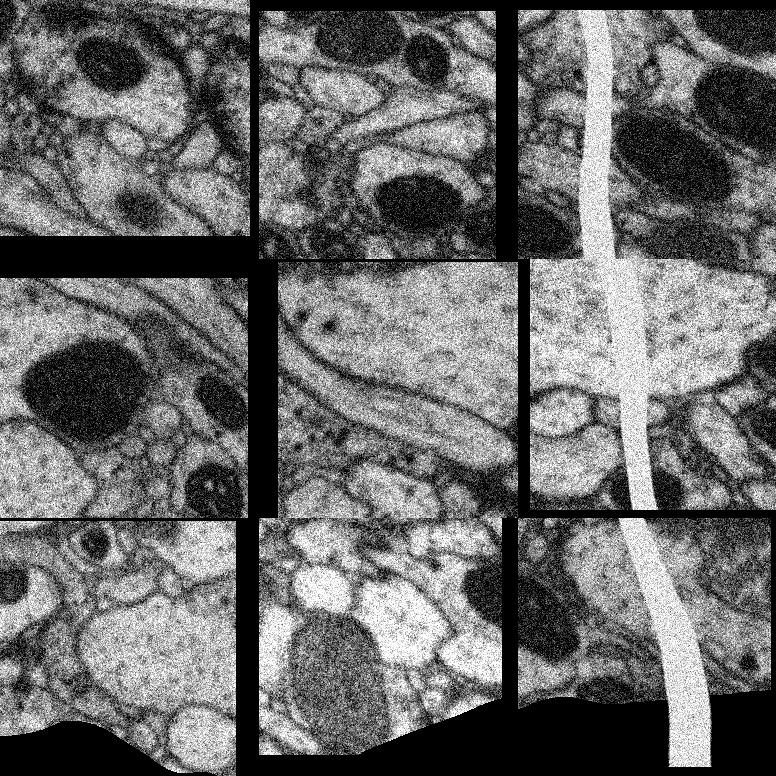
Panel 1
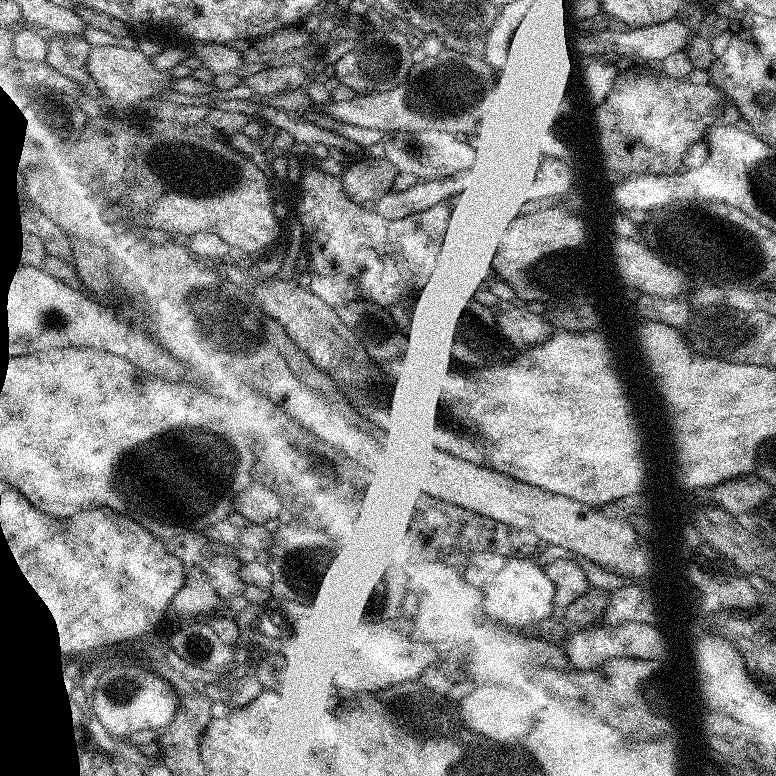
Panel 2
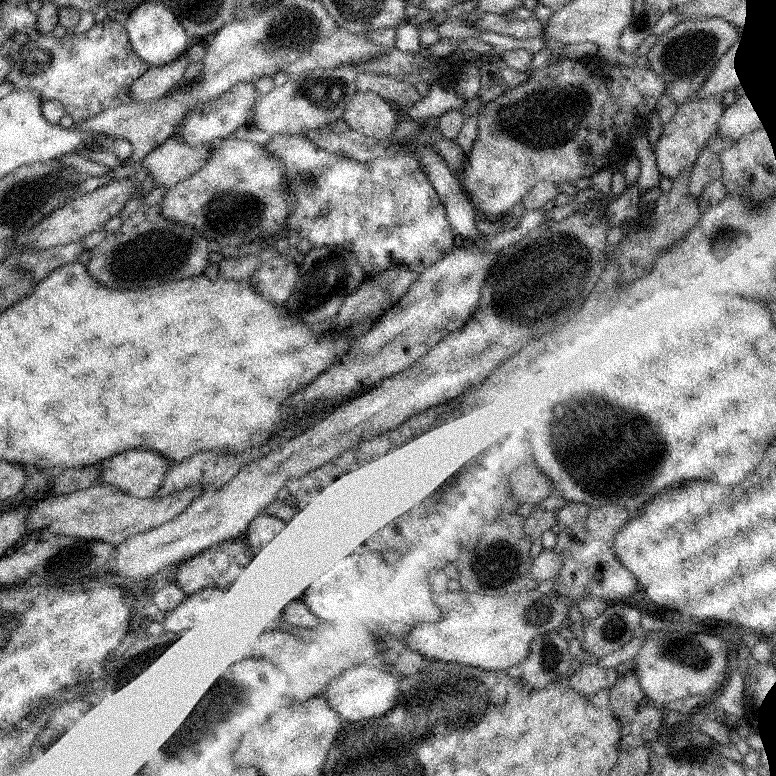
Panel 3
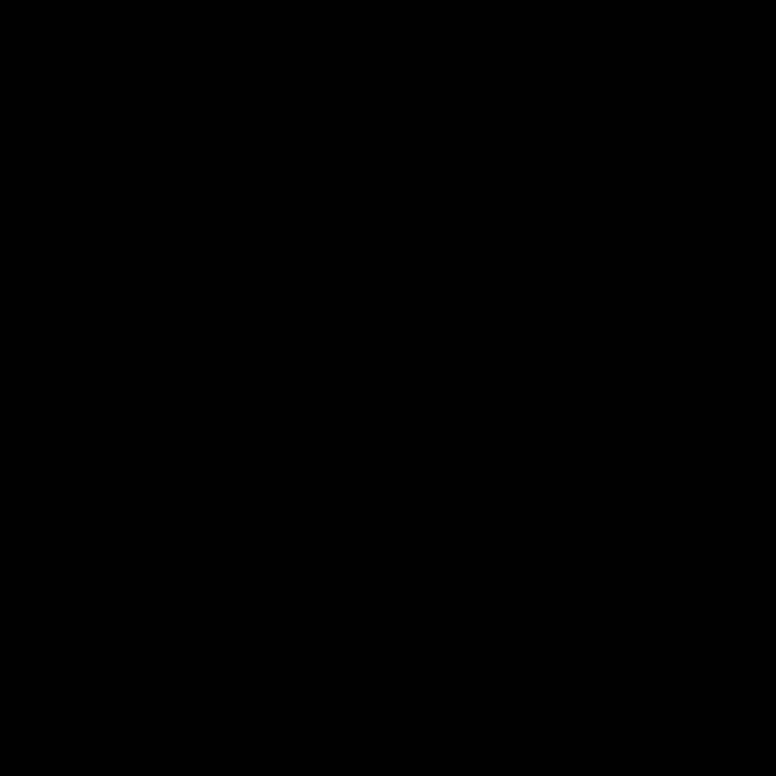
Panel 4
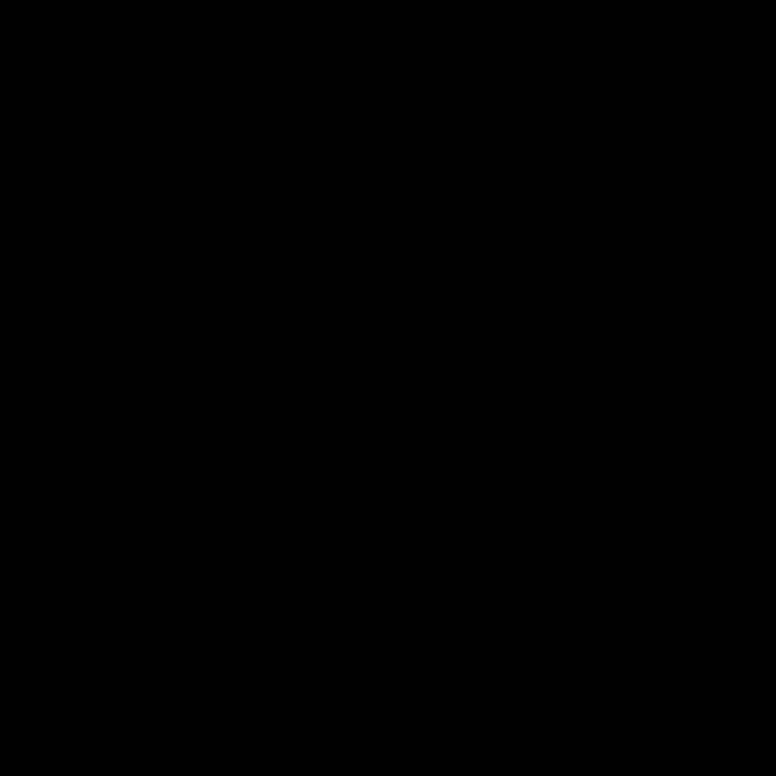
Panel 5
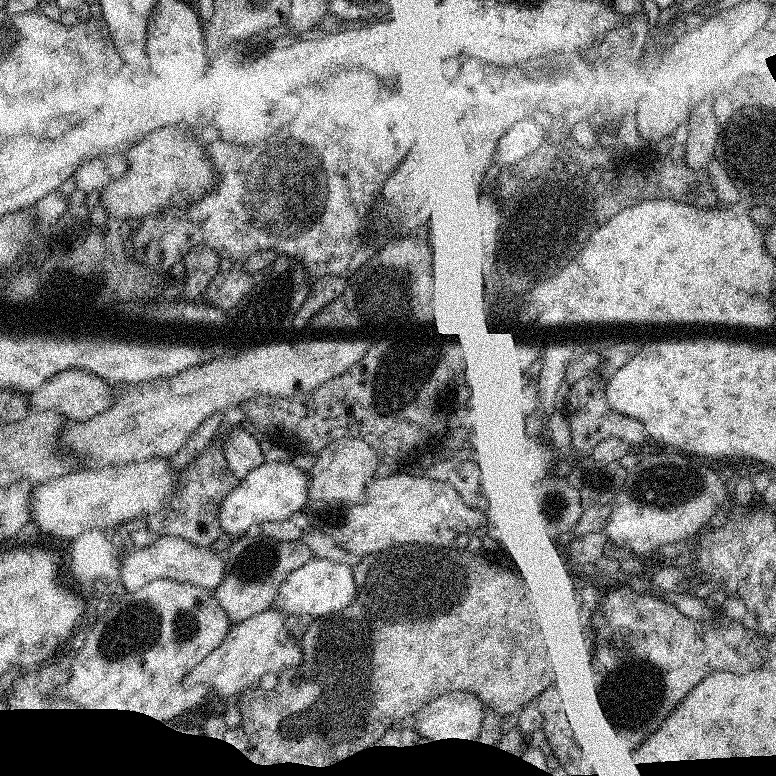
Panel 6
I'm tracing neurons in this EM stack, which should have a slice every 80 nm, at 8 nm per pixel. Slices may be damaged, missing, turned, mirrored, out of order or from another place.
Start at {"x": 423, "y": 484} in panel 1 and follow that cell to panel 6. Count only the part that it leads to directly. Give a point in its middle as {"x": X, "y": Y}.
{"x": 271, "y": 493}

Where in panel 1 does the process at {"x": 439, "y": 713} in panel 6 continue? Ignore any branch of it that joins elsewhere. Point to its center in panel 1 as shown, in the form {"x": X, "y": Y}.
{"x": 206, "y": 740}

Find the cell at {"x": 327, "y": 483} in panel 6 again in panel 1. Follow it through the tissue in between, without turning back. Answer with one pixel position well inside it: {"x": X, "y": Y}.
{"x": 322, "y": 511}

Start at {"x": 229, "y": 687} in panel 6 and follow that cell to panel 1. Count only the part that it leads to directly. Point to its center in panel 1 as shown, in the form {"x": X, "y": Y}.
{"x": 406, "y": 629}

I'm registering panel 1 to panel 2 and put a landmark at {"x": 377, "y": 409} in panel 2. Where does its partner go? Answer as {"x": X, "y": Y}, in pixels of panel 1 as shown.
{"x": 325, "y": 338}

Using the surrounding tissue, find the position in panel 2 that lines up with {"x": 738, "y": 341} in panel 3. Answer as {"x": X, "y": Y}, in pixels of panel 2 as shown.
{"x": 34, "y": 394}

